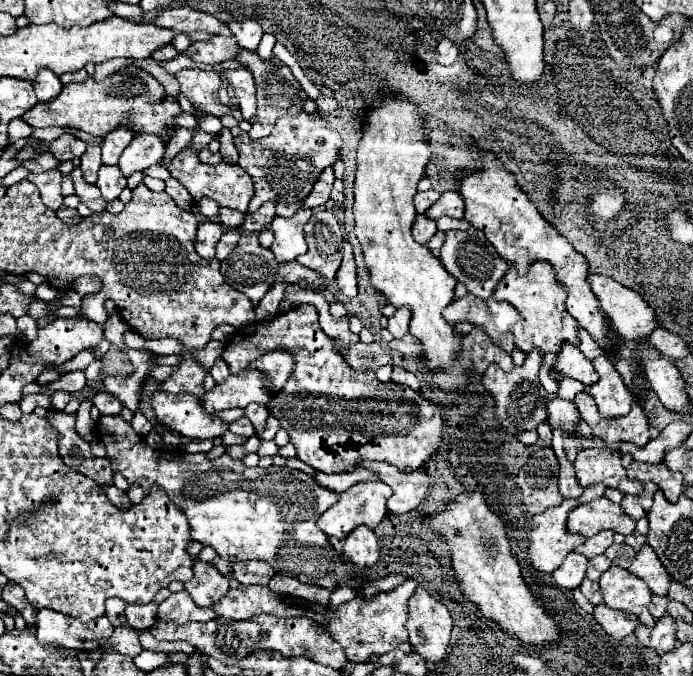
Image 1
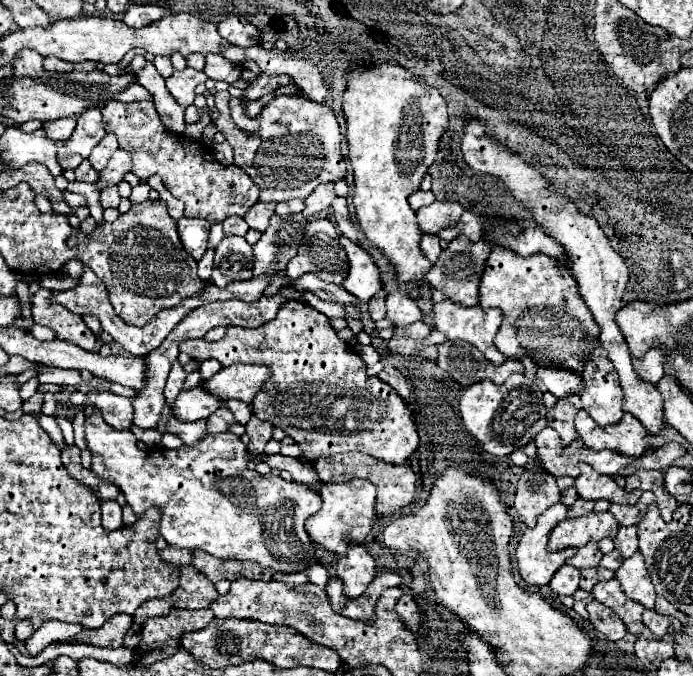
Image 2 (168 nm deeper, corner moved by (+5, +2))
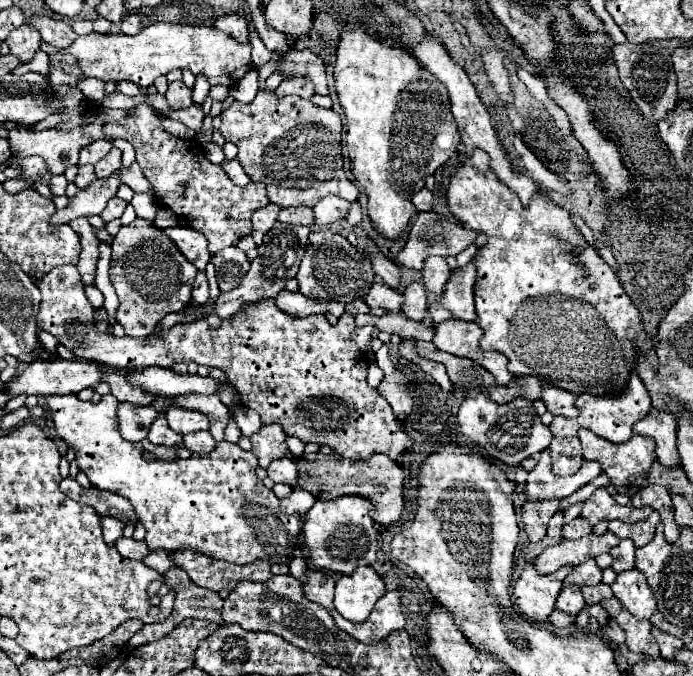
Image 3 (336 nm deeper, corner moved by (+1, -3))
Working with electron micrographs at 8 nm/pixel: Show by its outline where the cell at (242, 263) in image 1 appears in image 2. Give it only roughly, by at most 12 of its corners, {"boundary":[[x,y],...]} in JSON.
{"boundary":[[228,235],[216,247],[214,285],[252,277],[252,245]]}

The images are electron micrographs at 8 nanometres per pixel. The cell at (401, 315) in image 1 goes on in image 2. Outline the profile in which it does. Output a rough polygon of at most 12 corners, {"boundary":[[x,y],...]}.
{"boundary":[[404,291],[390,293],[386,319],[408,327],[422,319],[416,301]]}

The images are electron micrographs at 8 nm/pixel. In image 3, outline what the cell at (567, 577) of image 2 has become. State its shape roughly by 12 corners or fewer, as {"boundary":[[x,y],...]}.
{"boundary":[[576,586],[562,588],[556,608],[576,616],[586,602]]}

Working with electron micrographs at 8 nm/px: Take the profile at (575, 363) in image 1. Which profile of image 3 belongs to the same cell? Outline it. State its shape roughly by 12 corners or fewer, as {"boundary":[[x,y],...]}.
{"boundary":[[542,384],[542,400],[554,416],[576,418],[576,396]]}

